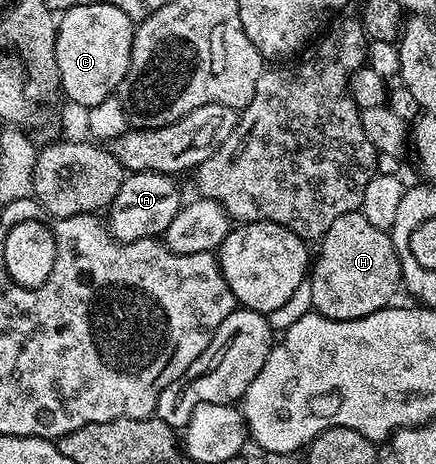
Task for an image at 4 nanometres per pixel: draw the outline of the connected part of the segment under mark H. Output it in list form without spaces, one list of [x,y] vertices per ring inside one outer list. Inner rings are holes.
[[[359,211],[339,215],[321,238],[307,284],[311,287],[313,309],[327,319],[350,321],[390,308],[397,288],[402,288],[401,264],[392,236],[374,227]]]

